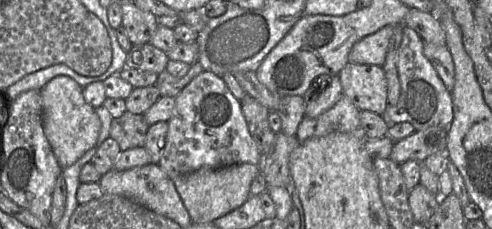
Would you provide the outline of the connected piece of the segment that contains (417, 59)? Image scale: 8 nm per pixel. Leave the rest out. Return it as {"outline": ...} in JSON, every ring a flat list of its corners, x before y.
{"outline":[[405,25,396,60,400,96,396,104,386,108,383,117,388,123,409,122,415,130,435,126,448,129,453,120,452,95,424,55,423,46,419,34]]}

